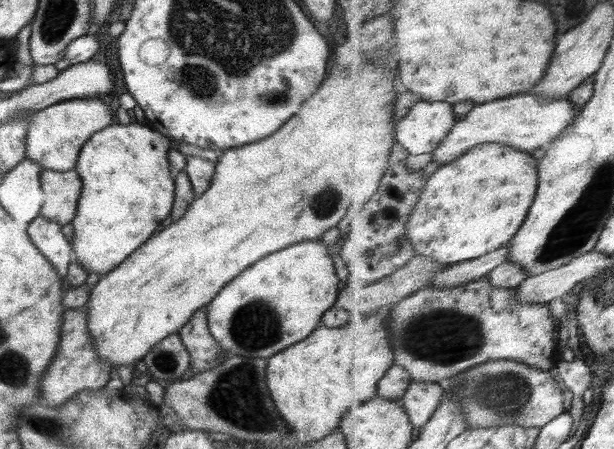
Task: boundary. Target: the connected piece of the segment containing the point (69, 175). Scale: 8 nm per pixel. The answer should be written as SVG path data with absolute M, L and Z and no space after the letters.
M74 169L66 172L42 170L40 188L45 194L45 201L39 215L62 226L72 222L82 189L78 172Z

